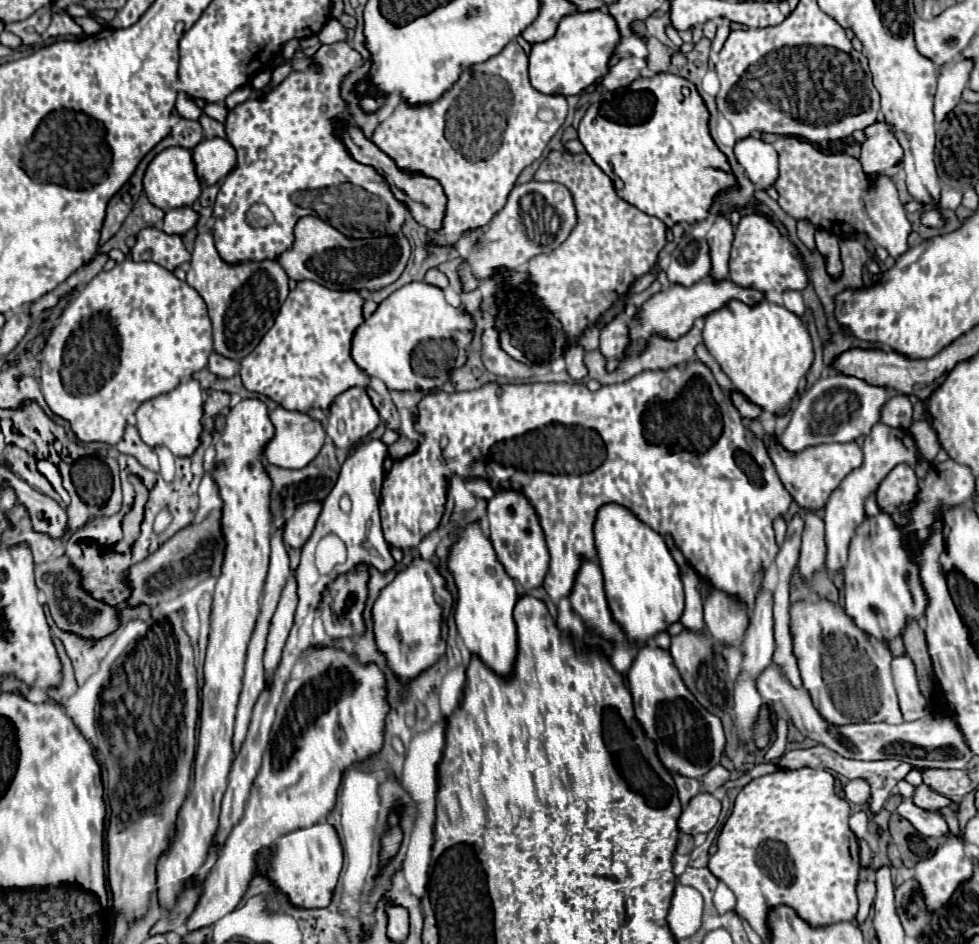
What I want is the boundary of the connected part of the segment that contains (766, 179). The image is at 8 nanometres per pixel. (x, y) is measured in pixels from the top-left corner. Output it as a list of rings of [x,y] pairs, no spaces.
[[[748,136],[736,142],[734,154],[756,188],[768,188],[778,176],[778,152],[772,144],[758,136]]]

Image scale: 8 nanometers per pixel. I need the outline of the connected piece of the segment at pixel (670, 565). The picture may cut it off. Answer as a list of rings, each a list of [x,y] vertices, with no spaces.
[[[610,502],[604,504],[596,514],[594,540],[598,564],[604,574],[608,608],[628,642],[648,644],[658,632],[680,620],[684,610],[680,570],[658,532],[640,522],[628,508]]]

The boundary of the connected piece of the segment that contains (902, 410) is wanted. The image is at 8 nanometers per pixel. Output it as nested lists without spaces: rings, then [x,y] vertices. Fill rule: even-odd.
[[[896,394],[884,406],[880,414],[880,422],[894,426],[894,428],[910,428],[912,424],[912,404],[908,396]]]

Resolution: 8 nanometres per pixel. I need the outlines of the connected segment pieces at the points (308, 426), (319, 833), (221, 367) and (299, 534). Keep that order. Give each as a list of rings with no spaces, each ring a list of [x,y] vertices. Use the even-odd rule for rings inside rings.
[[[278,406],[274,412],[270,412],[270,420],[276,428],[274,438],[268,442],[264,456],[268,458],[270,464],[280,466],[280,468],[304,468],[308,462],[316,458],[324,444],[324,430],[322,424],[312,420],[308,414],[302,412],[290,412],[282,406]]]
[[[326,822],[314,824],[278,838],[268,876],[276,884],[278,892],[284,892],[292,904],[300,908],[324,908],[330,904],[336,888],[344,860],[342,856],[344,852],[336,830]]]
[[[212,352],[210,362],[208,362],[208,370],[214,372],[216,376],[220,376],[220,378],[230,378],[238,372],[238,362],[232,360],[232,358],[226,358],[218,352]]]
[[[310,500],[310,502],[296,506],[296,512],[286,522],[284,542],[292,548],[302,548],[302,544],[310,538],[310,534],[314,530],[320,510],[322,510],[322,502],[318,502],[318,500]]]

